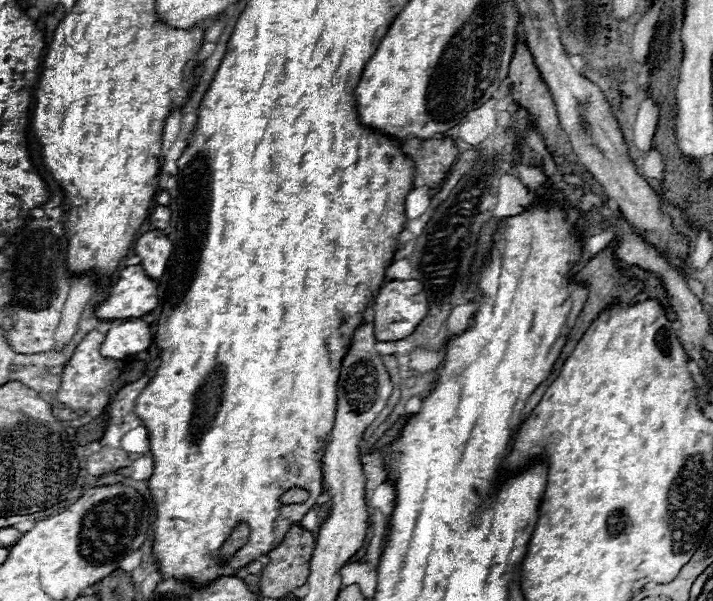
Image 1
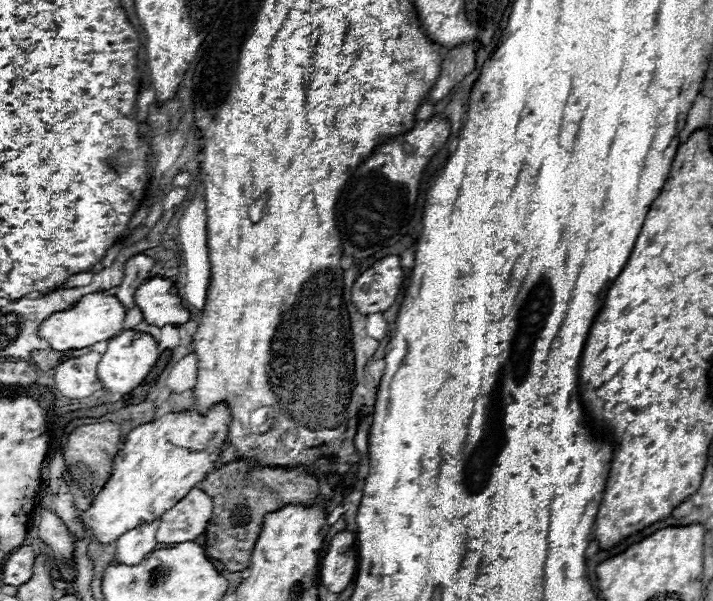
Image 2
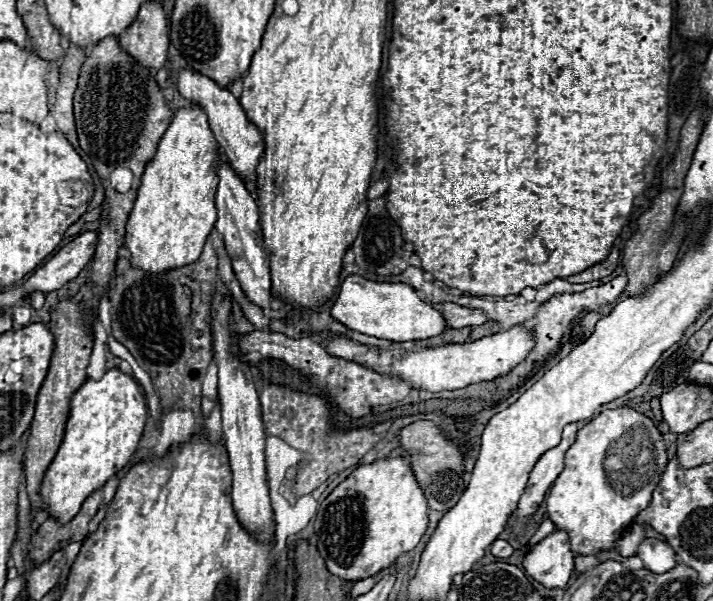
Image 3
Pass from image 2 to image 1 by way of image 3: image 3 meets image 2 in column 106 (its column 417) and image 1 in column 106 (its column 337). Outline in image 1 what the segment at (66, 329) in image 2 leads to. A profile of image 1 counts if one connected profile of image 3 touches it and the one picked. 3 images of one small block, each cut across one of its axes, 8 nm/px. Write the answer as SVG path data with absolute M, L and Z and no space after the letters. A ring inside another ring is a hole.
M140 264L126 266L112 284L106 300L96 308L96 316L102 320L140 318L158 306L156 294L158 282L146 276Z

